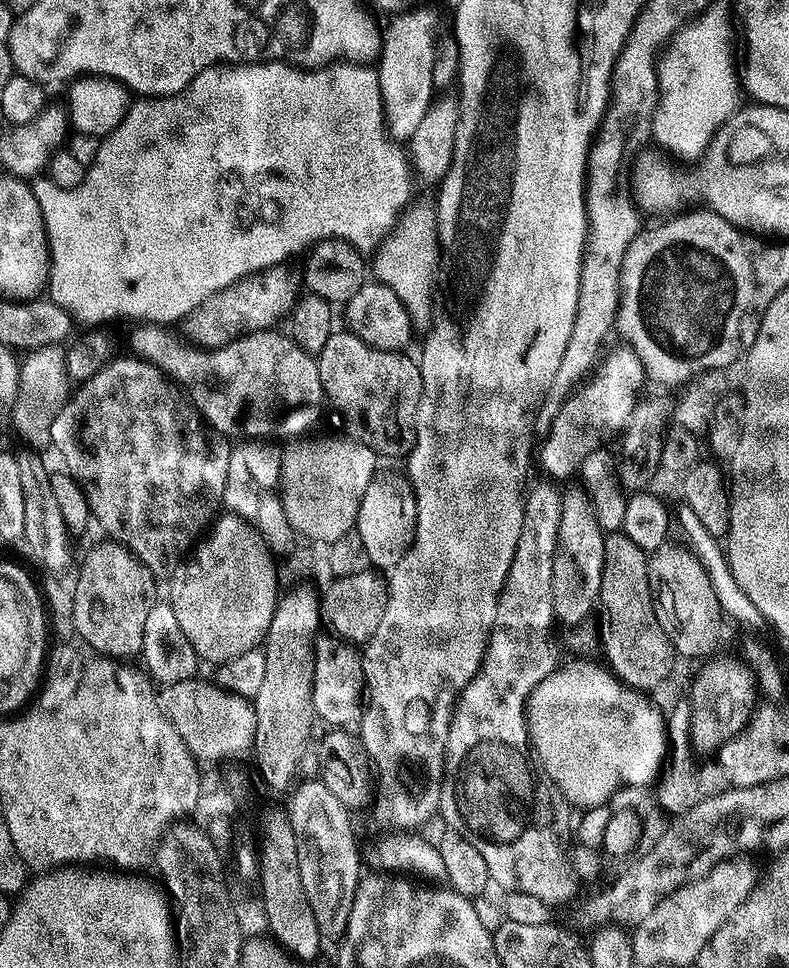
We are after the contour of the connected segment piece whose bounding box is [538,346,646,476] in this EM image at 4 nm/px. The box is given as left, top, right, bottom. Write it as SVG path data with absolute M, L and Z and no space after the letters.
M622 346L617 352L606 356L603 357L604 365L602 360L599 367L595 369L591 377L592 382L583 383L570 395L549 424L550 432L547 431L544 438L548 448L539 447L539 451L544 453L544 459L538 462L539 467L542 469L545 464L548 464L543 470L545 473L566 476L574 474L582 461L603 445L603 438L607 432L619 433L627 424L638 402L638 392L646 382L644 364Z

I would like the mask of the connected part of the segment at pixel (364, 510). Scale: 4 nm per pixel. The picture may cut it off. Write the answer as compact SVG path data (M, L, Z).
M377 471L366 486L366 494L362 494L354 531L362 536L373 569L390 570L404 557L416 536L416 492L407 475Z

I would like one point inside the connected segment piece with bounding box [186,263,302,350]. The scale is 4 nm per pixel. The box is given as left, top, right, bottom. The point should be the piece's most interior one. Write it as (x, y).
(255, 303)

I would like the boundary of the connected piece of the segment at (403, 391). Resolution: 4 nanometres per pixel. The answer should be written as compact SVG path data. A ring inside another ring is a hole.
M333 330L330 338L326 338L326 346L322 346L318 357L322 390L325 401L340 415L344 423L343 431L351 439L365 444L377 457L400 456L406 458L416 445L416 415L418 402L422 398L422 374L419 363L412 360L404 352L387 352L370 347L362 338L358 338L347 330Z

